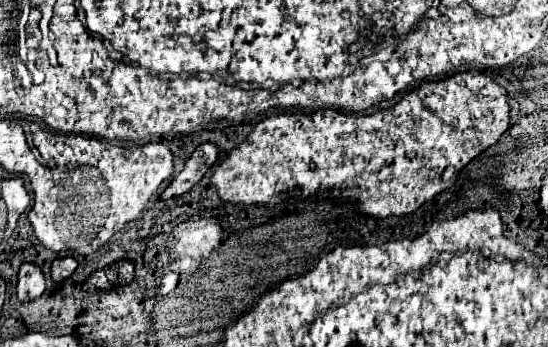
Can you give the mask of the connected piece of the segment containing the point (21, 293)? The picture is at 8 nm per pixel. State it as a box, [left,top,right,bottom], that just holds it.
[18,263,44,301]

